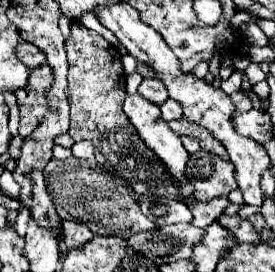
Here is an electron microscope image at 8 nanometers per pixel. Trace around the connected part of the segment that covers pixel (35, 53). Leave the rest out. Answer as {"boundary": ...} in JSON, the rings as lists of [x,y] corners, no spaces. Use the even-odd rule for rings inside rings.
{"boundary":[[[20,42],[20,46],[16,46],[16,56],[24,62],[24,66],[28,66],[30,70],[44,64],[46,62],[46,56],[32,44],[28,42]]]}

